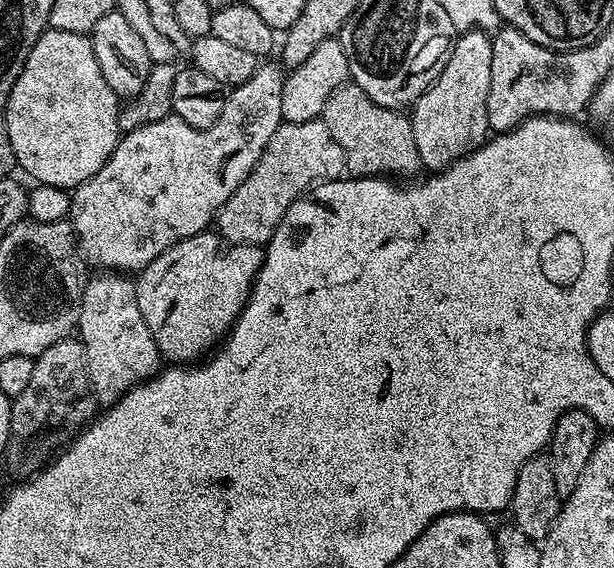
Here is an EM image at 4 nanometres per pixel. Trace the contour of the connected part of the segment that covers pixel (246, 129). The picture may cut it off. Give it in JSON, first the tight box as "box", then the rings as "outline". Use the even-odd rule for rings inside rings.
{"box":[67,62,286,273],"outline":[[[262,62],[250,79],[243,81],[243,85],[234,87],[228,92],[223,105],[223,113],[219,117],[219,121],[215,121],[215,125],[211,125],[207,129],[195,129],[191,125],[187,125],[187,121],[172,114],[163,117],[163,121],[143,125],[143,129],[126,131],[118,138],[117,147],[103,165],[103,169],[99,169],[99,173],[95,173],[95,177],[91,177],[80,183],[78,187],[72,188],[67,218],[73,225],[77,246],[80,247],[82,256],[90,264],[93,262],[97,269],[108,269],[113,273],[139,273],[144,267],[151,265],[151,261],[155,261],[155,257],[167,253],[167,249],[171,249],[171,245],[175,245],[192,235],[198,235],[216,220],[219,209],[227,201],[227,197],[231,197],[231,193],[235,193],[235,189],[239,189],[239,185],[243,185],[243,181],[249,176],[251,169],[255,169],[267,141],[271,141],[271,133],[275,133],[275,129],[283,122],[281,110],[283,109],[283,85],[285,84],[286,72],[276,62],[274,63]]]}

